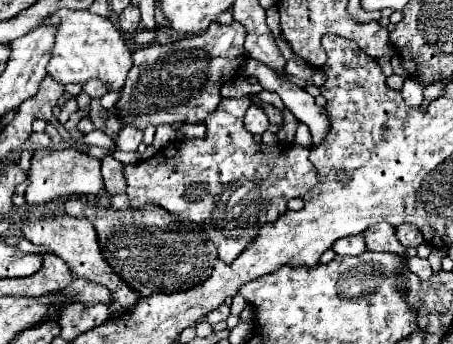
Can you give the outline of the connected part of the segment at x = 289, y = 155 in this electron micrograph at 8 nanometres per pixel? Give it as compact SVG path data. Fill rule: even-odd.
M225 97L215 109L215 115L205 120L205 137L173 141L165 149L157 151L151 159L137 161L125 167L127 197L133 209L141 209L143 205L153 203L167 209L177 221L195 221L199 227L207 229L209 239L215 243L217 255L223 263L235 261L257 237L259 227L263 223L271 223L279 215L283 215L287 211L287 201L291 197L303 197L319 183L317 169L309 161L309 147L293 143L281 143L281 147L277 147L257 143L253 139L253 135L243 125L243 115L249 105L251 101L247 97Z

